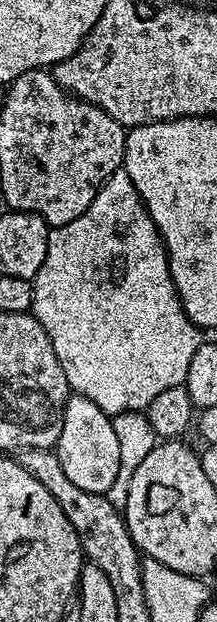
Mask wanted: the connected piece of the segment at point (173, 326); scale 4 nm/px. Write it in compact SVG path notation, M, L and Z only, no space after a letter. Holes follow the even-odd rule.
M118 169L108 181L103 182L98 195L93 199L93 203L89 203L89 207L85 207L85 211L81 215L77 215L77 219L73 219L68 225L54 226L48 232L45 263L41 263L41 271L33 278L33 284L35 286L35 294L31 304L31 313L39 320L41 327L49 335L49 339L53 343L53 351L57 351L57 359L61 363L61 371L65 371L65 379L68 386L78 396L97 403L97 407L101 407L101 411L113 415L111 421L113 423L113 431L116 432L117 444L120 446L121 463L118 464L117 478L114 479L109 492L105 495L120 511L124 510L127 506L129 483L132 482L133 474L157 443L155 432L149 427L147 416L141 411L146 410L147 405L153 403L153 399L157 399L157 395L161 395L161 391L169 391L169 387L177 387L186 382L187 372L189 371L189 359L193 359L193 351L197 351L197 347L201 343L199 326L194 325L187 318L183 310L183 304L179 301L175 292L175 284L169 271L167 248L163 246L163 238L159 236L153 219L148 215L146 207L143 206L142 201L139 199L139 192L133 187L133 183L124 169ZM173 338L179 340L179 353L175 353L175 349L171 349L171 340Z

